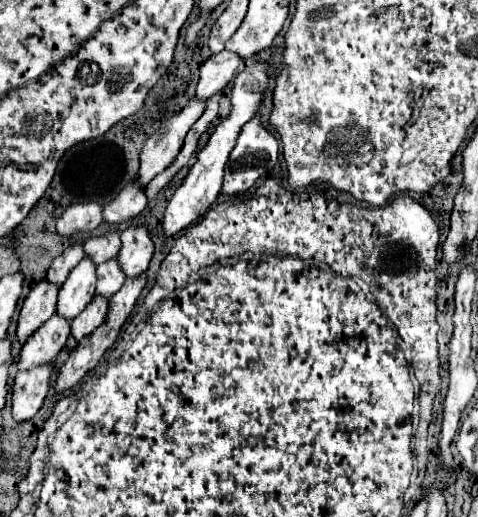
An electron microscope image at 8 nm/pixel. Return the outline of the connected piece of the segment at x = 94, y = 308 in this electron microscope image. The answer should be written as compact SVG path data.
M96 294L92 302L72 320L72 336L80 340L84 338L84 334L90 334L92 330L96 330L96 326L104 322L106 310L108 310L108 298L104 298L102 294Z

